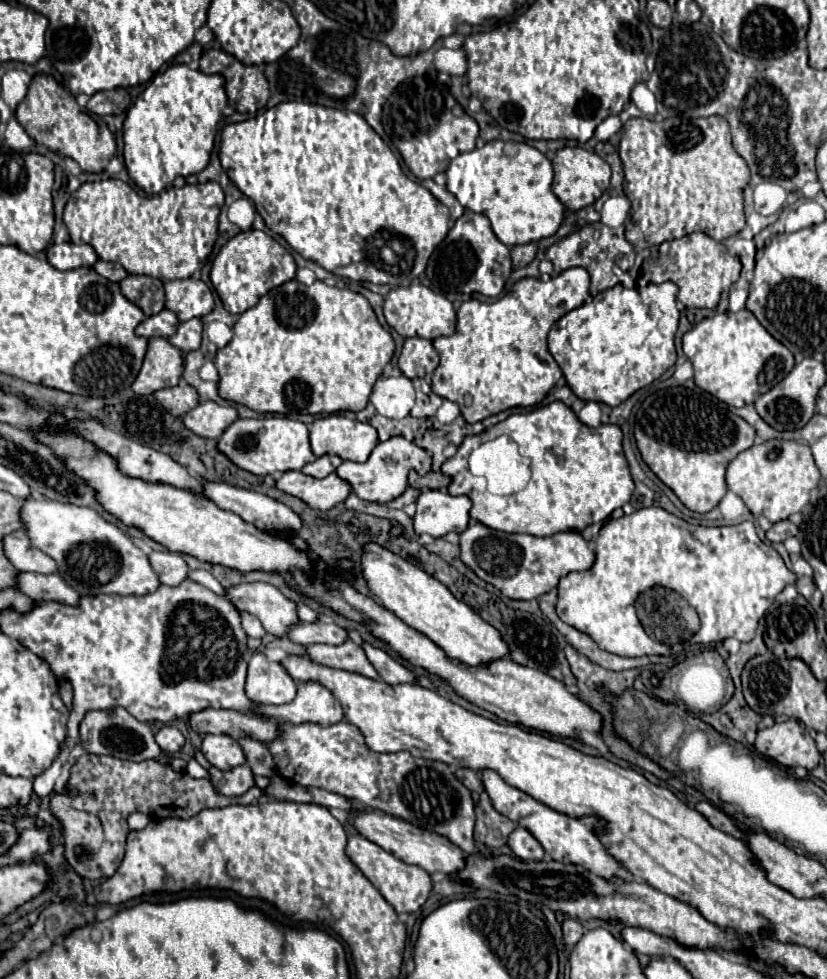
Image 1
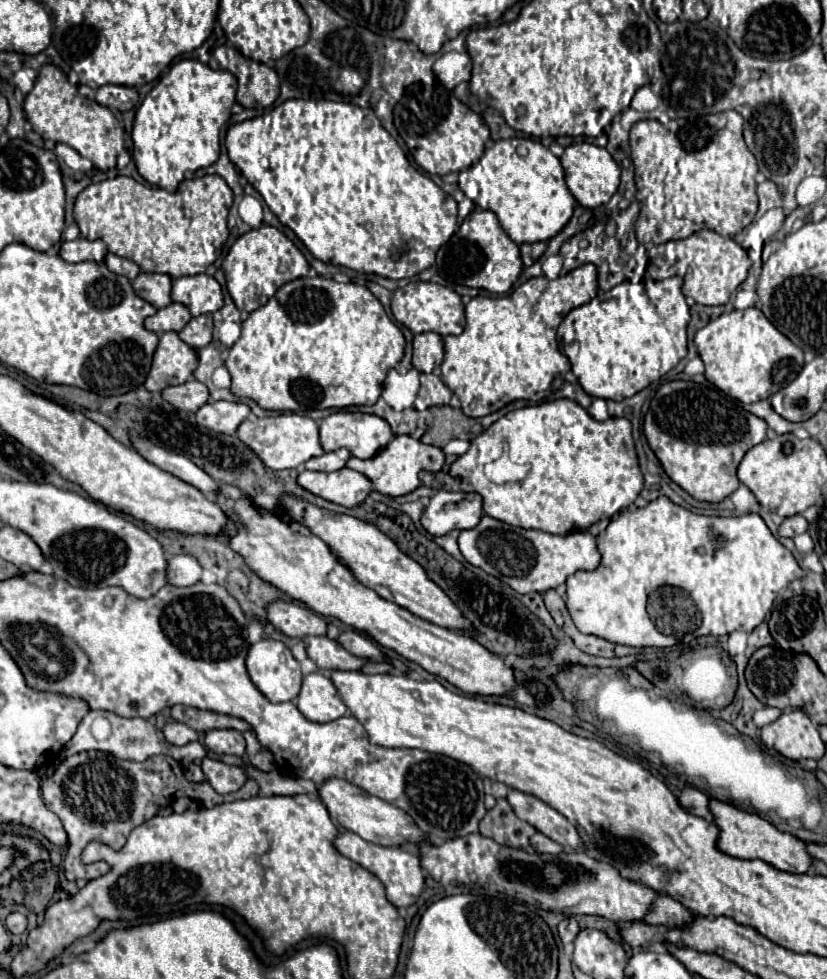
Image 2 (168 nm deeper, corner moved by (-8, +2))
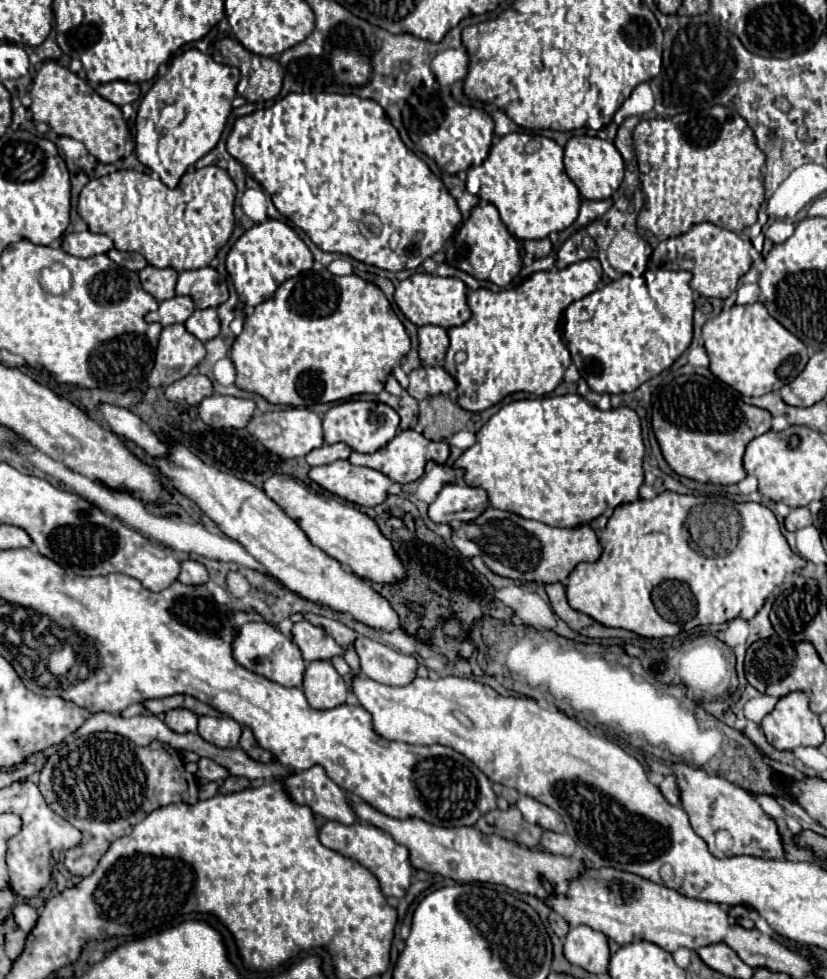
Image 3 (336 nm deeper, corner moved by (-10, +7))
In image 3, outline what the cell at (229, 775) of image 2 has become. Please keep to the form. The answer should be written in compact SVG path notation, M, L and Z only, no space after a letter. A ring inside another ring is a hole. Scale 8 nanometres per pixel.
M202 757L202 759L198 761L196 777L198 777L200 781L222 781L222 779L228 777L228 771L226 771L222 765L214 763L212 759Z

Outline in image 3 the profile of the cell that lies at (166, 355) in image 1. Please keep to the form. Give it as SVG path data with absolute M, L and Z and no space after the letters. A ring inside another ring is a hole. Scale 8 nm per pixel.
M182 323L168 325L160 335L148 383L152 387L168 387L170 383L186 377L204 359L204 355L204 343L190 335Z

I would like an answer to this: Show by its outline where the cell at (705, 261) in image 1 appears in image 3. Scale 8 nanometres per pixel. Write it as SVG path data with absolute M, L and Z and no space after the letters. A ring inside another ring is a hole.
M698 223L688 233L662 241L654 249L650 261L662 269L690 271L694 275L690 281L690 287L694 291L698 291L704 297L726 299L730 293L737 290L740 277L744 273L748 273L753 261L750 254L761 254L762 252L762 250L754 248L752 241L755 238L750 238L744 231L745 229L741 233L734 233L734 231L728 231L714 223Z

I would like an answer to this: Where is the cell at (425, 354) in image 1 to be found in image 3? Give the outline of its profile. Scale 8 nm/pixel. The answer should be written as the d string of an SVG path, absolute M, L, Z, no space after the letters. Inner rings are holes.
M424 325L418 329L418 339L420 339L420 359L422 365L432 367L432 365L442 365L444 355L448 351L448 335L444 327L438 325Z

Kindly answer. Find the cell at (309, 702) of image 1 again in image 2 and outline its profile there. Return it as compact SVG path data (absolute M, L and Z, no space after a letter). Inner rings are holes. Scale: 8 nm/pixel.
M318 672L303 678L296 706L312 722L332 722L346 714L346 704L342 702L336 686L328 676Z

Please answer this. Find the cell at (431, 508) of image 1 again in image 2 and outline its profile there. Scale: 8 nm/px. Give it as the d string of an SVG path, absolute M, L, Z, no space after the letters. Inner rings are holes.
M438 490L422 514L422 526L432 536L444 536L452 530L476 528L482 514L480 494Z

